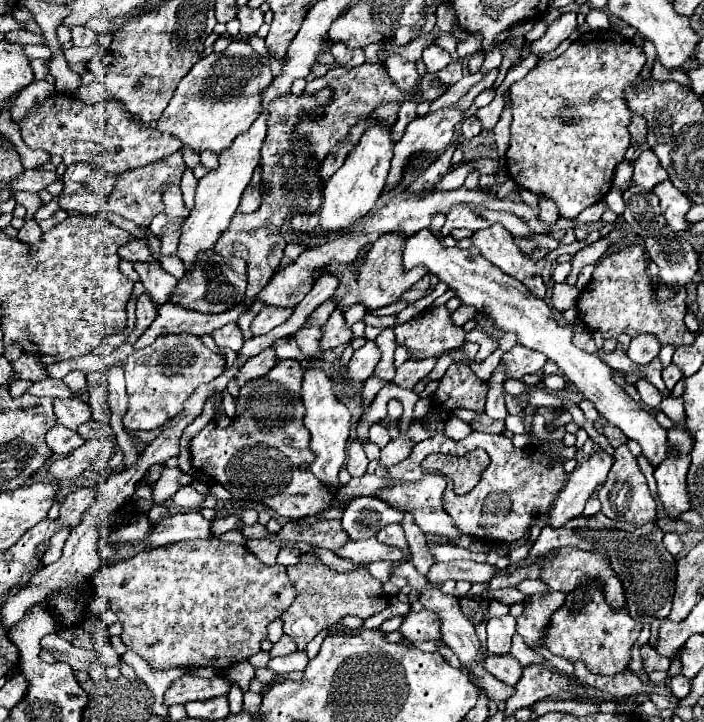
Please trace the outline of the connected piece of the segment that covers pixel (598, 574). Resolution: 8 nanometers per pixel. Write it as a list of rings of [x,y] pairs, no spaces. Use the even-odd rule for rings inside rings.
[[[575,546],[553,550],[551,560],[541,566],[541,574],[539,574],[541,582],[545,582],[551,590],[557,590],[557,592],[563,592],[563,594],[569,594],[577,586],[585,584],[585,578],[589,578],[589,580],[601,580],[601,586],[605,586],[605,600],[609,600],[609,606],[619,608],[619,610],[627,608],[625,594],[623,594],[625,592],[623,584],[621,584],[619,576],[613,572],[611,562],[607,560],[607,556],[601,554],[601,552],[585,552],[585,550],[579,550]]]

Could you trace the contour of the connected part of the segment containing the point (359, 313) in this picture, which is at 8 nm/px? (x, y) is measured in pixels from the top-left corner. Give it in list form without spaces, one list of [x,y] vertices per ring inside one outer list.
[[[353,304],[345,310],[345,320],[347,320],[347,326],[353,326],[357,320],[361,320],[365,316],[367,308],[363,304]]]

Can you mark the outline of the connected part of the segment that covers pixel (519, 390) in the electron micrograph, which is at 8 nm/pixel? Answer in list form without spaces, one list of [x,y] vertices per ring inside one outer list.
[[[506,380],[503,383],[505,392],[511,394],[512,396],[519,396],[526,390],[526,384],[520,380]]]

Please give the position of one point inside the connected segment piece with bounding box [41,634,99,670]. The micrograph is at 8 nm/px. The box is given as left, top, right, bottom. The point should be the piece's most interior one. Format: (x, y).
(63, 651)

